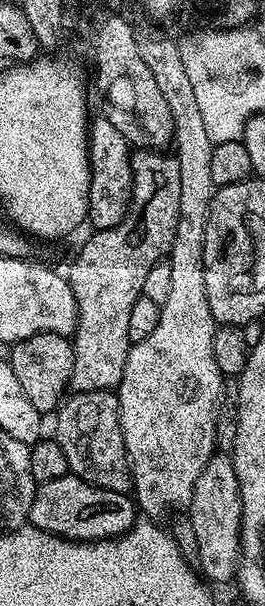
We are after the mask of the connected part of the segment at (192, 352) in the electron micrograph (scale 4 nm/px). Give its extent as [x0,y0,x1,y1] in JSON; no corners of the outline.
[116,27,224,521]

